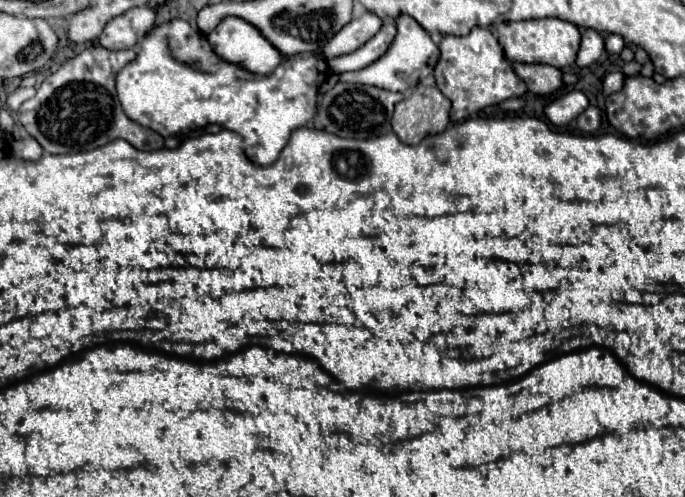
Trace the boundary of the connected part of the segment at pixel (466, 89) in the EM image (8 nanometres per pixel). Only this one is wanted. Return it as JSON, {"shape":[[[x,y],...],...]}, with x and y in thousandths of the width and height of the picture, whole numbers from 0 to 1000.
{"shape":[[[692,56],[683,72],[648,72],[642,85],[642,105],[645,113],[634,137],[634,153],[639,181],[660,205],[660,249],[689,237],[715,209],[727,209],[739,197],[762,197],[771,185],[715,60]]]}

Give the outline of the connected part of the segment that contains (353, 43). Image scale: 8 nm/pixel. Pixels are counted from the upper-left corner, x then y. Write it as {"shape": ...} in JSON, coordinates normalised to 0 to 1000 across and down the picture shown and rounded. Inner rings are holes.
{"shape":[[[534,24],[526,36],[511,40],[476,93],[473,93],[473,113],[476,121],[482,117],[493,117],[502,109],[511,109],[517,101],[523,101],[528,89],[534,89],[558,52],[558,40],[543,28]]]}

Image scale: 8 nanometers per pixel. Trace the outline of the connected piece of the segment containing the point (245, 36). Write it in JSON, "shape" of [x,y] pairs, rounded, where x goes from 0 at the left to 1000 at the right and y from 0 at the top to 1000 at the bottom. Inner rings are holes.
{"shape":[[[330,32],[307,68],[307,93],[312,101],[312,109],[333,125],[333,129],[345,129],[353,133],[359,145],[368,149],[391,149],[397,145],[397,137],[403,137],[403,129],[409,129],[415,117],[409,113],[409,105],[362,44],[345,36],[345,32]]]}

